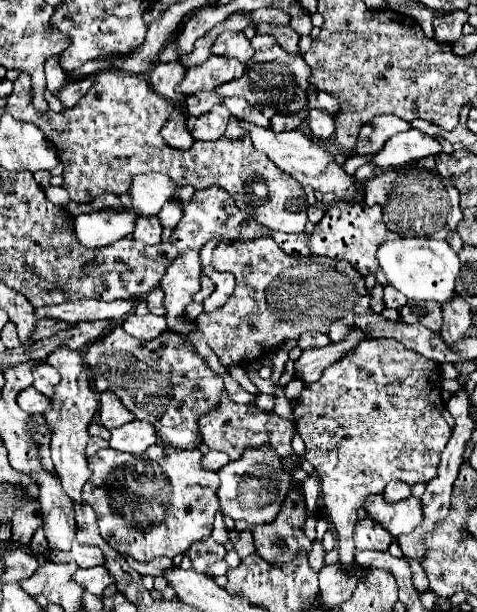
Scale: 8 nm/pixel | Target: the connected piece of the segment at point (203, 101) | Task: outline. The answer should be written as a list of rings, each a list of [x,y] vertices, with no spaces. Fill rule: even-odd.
[[[201,91],[201,93],[193,93],[191,97],[187,97],[185,105],[187,105],[187,111],[189,115],[195,115],[199,117],[201,113],[207,113],[213,105],[221,103],[221,97],[217,97],[215,93],[209,93],[209,91]]]

